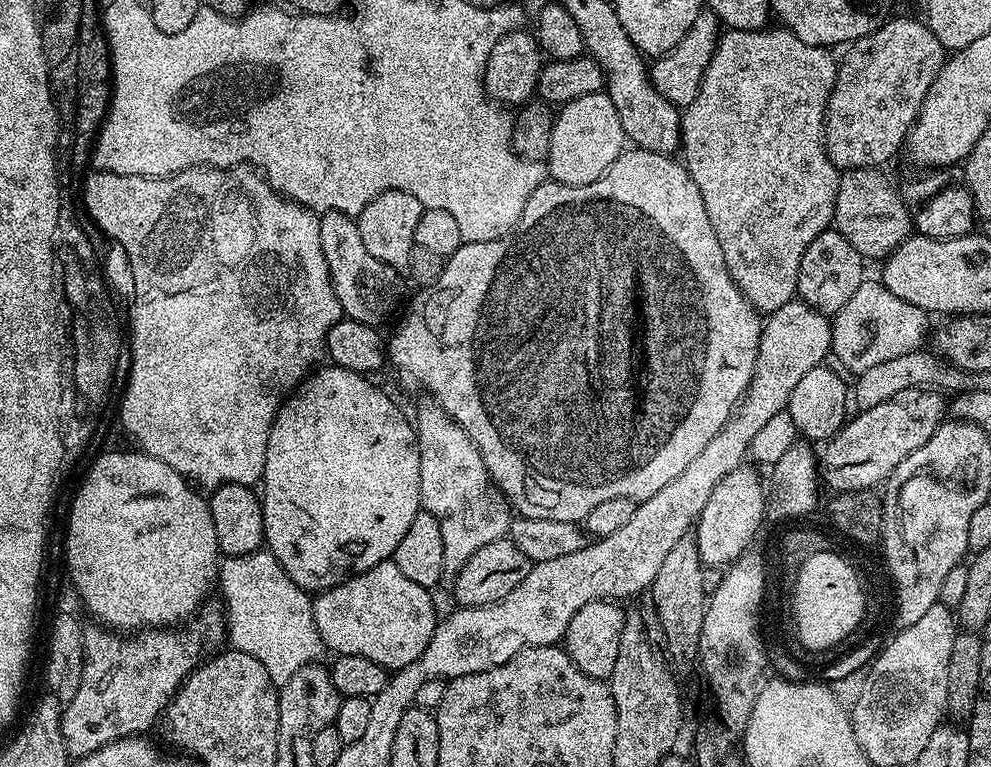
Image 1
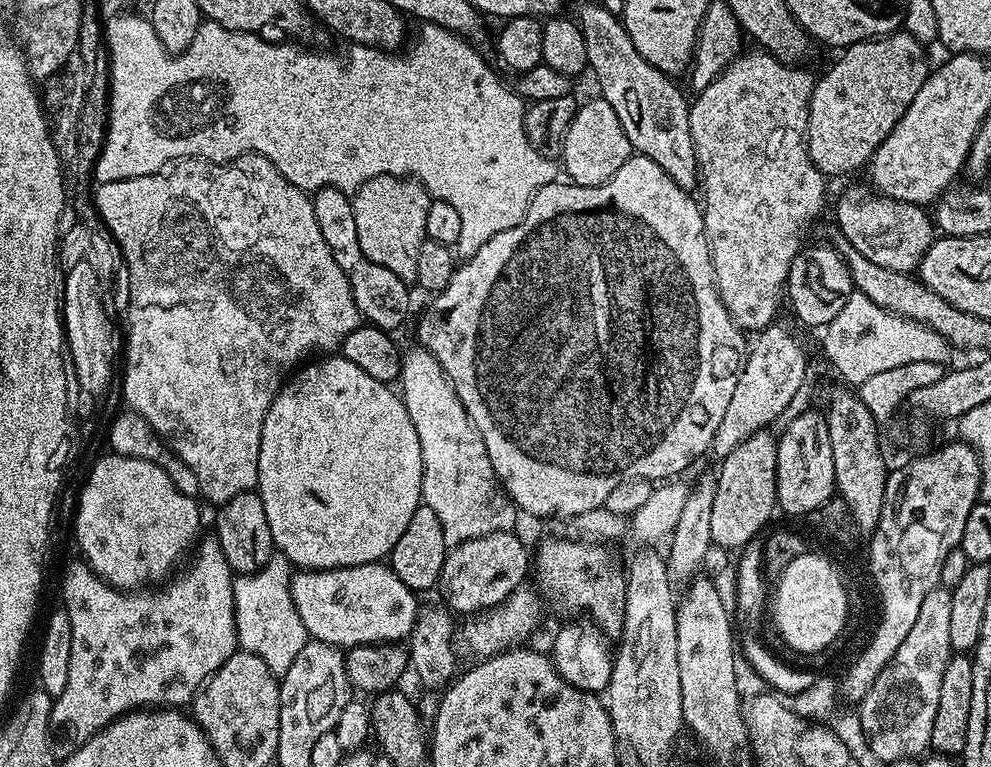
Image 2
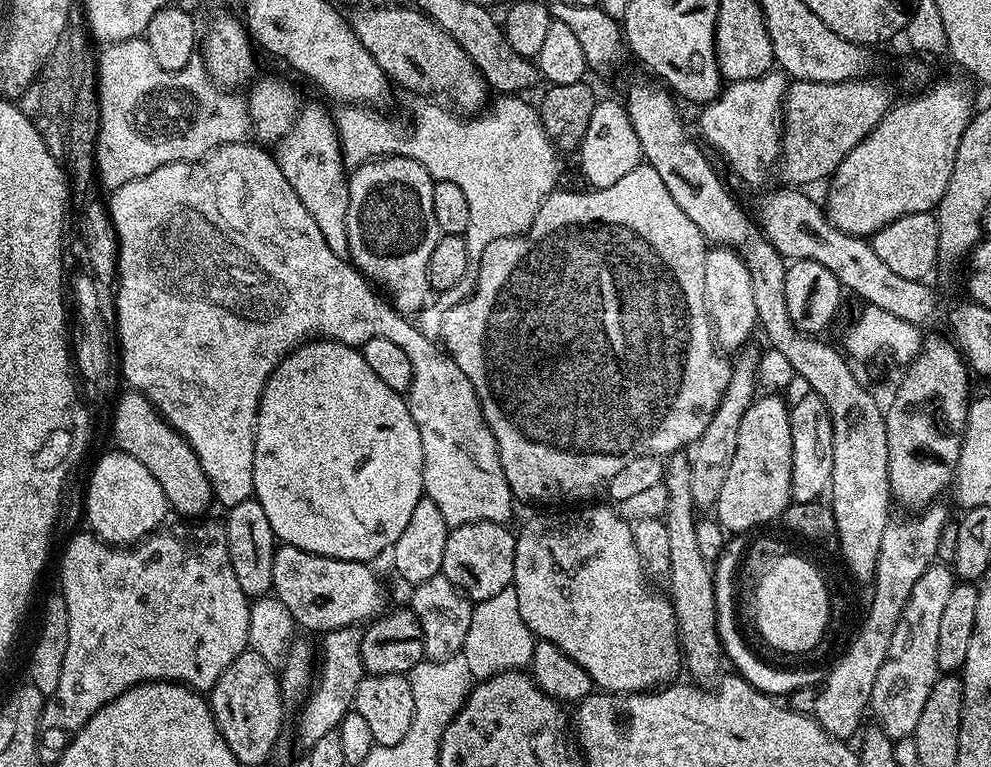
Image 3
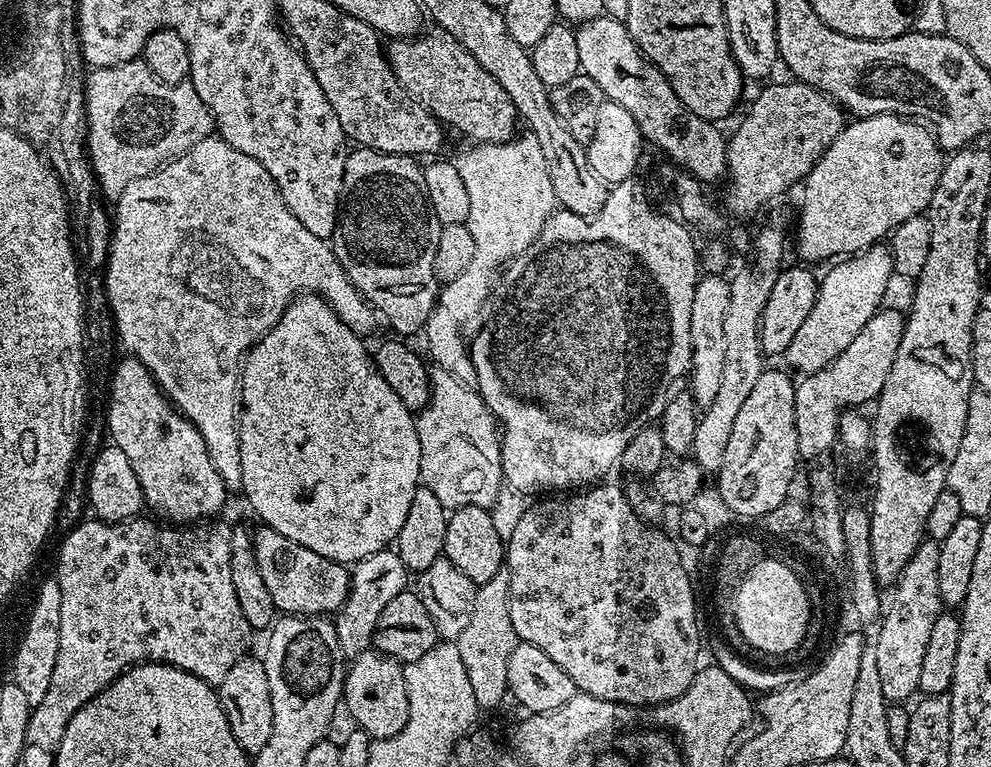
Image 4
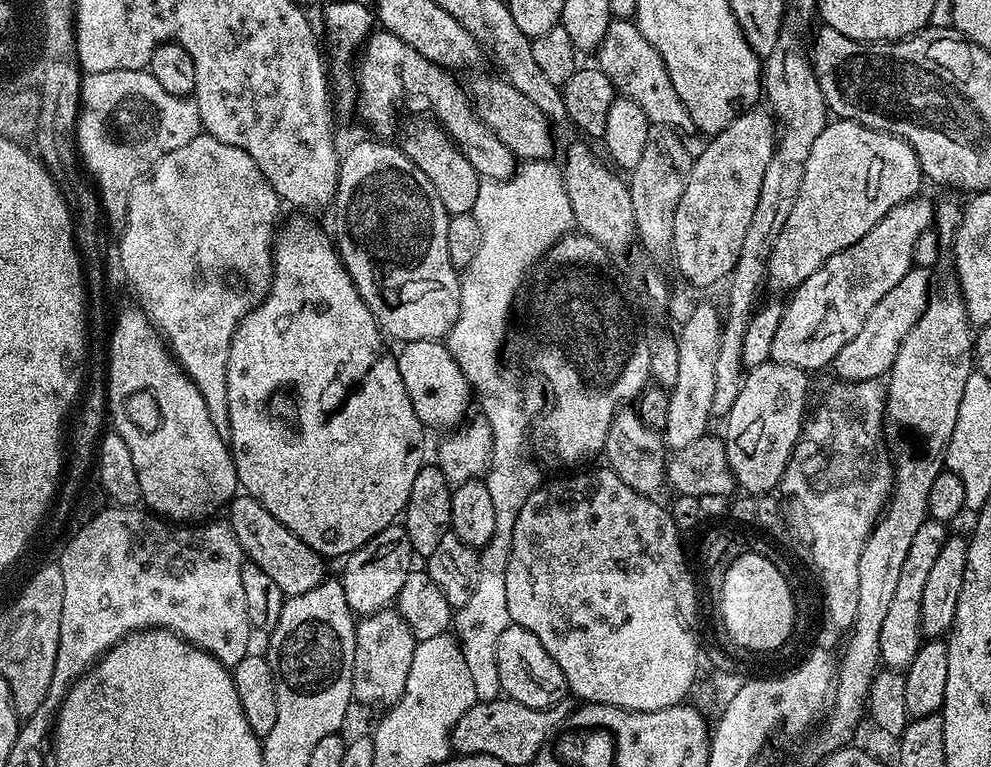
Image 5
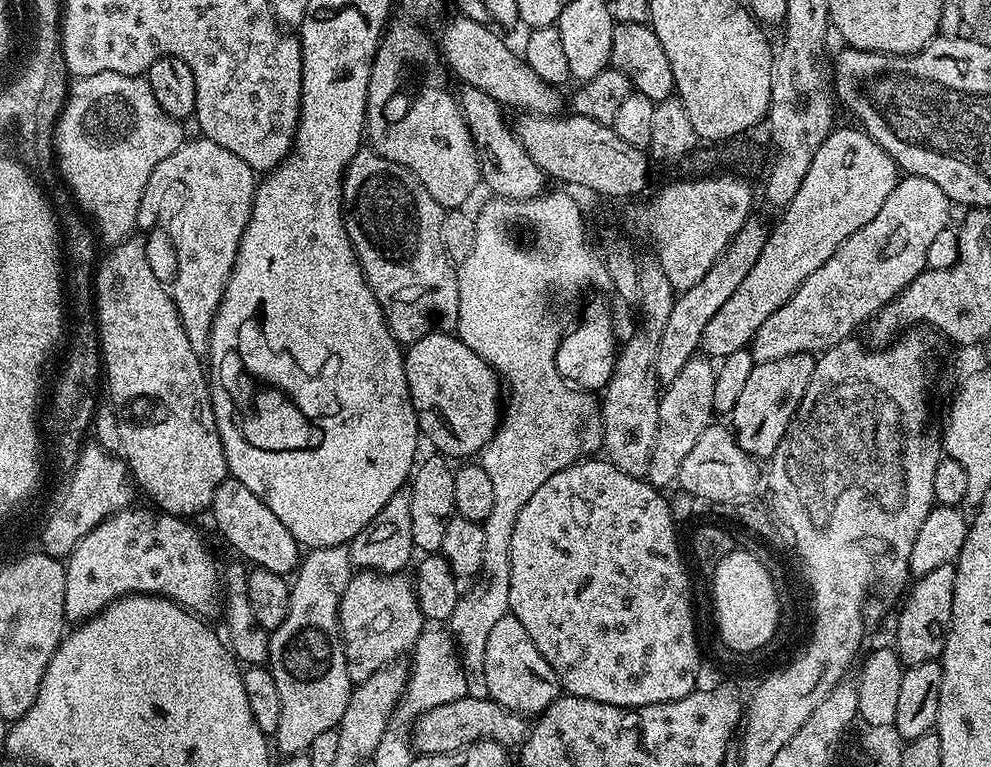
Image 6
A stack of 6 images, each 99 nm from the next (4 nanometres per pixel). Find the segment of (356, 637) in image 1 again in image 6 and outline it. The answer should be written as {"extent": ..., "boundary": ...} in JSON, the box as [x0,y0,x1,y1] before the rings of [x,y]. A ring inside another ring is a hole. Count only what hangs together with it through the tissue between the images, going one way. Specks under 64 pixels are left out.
{"extent":[211,478,302,574],"boundary":[[[226,478],[221,482],[218,490],[214,490],[211,516],[213,522],[216,523],[217,530],[224,535],[225,542],[238,555],[245,556],[245,558],[240,558],[247,561],[249,565],[281,574],[295,573],[302,559],[301,545],[296,543],[290,530],[286,530],[286,526],[278,522],[274,510],[270,510],[270,506],[266,506],[266,502],[258,498],[258,494],[246,490],[242,482],[234,478]]]}

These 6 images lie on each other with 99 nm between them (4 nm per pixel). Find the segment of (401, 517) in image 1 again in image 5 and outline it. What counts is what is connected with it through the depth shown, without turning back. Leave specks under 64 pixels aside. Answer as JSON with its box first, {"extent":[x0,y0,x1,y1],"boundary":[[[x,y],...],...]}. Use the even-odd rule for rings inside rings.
{"extent":[226,220,426,558],"boundary":[[[292,220],[283,228],[284,225],[275,237],[274,251],[270,257],[272,284],[268,287],[268,294],[257,308],[240,319],[230,342],[226,370],[227,439],[231,441],[230,451],[239,487],[247,495],[253,496],[266,510],[270,510],[270,514],[274,514],[274,518],[278,518],[278,522],[282,522],[286,530],[302,538],[306,546],[325,558],[344,558],[354,549],[361,548],[386,526],[397,523],[404,507],[408,505],[410,486],[414,486],[414,478],[418,478],[418,470],[422,467],[416,443],[426,435],[426,429],[420,423],[418,414],[414,414],[414,406],[410,406],[410,394],[406,394],[406,386],[402,386],[402,374],[398,374],[396,357],[391,351],[388,353],[384,349],[386,337],[376,323],[374,314],[358,294],[350,274],[344,269],[344,263],[341,262],[329,233],[325,229],[323,232],[318,225],[311,224],[308,220]]]}

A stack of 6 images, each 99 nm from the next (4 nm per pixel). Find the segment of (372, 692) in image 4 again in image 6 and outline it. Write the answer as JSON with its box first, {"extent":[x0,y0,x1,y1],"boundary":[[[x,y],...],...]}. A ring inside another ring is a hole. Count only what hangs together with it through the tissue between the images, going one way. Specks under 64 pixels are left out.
{"extent":[340,574,426,685],"boundary":[[[356,574],[340,599],[340,637],[353,685],[387,664],[399,661],[400,655],[411,653],[426,621],[418,606],[416,589],[404,574]]]}

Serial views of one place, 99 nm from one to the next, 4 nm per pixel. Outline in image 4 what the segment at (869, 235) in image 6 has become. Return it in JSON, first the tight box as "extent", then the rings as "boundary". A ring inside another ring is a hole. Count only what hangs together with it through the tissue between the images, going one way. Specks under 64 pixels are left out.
{"extent":[786,242,894,374],"boundary":[[[877,242],[862,252],[837,259],[832,266],[833,268],[825,276],[819,277],[816,301],[812,303],[812,309],[806,314],[806,322],[798,326],[798,334],[794,334],[786,349],[786,357],[788,356],[789,362],[800,371],[800,374],[811,374],[822,370],[830,361],[838,358],[838,354],[842,354],[842,350],[846,350],[846,346],[854,342],[858,330],[862,330],[862,326],[870,322],[872,315],[880,311],[885,303],[884,291],[887,290],[892,276],[894,277],[894,253],[887,243]]]}

